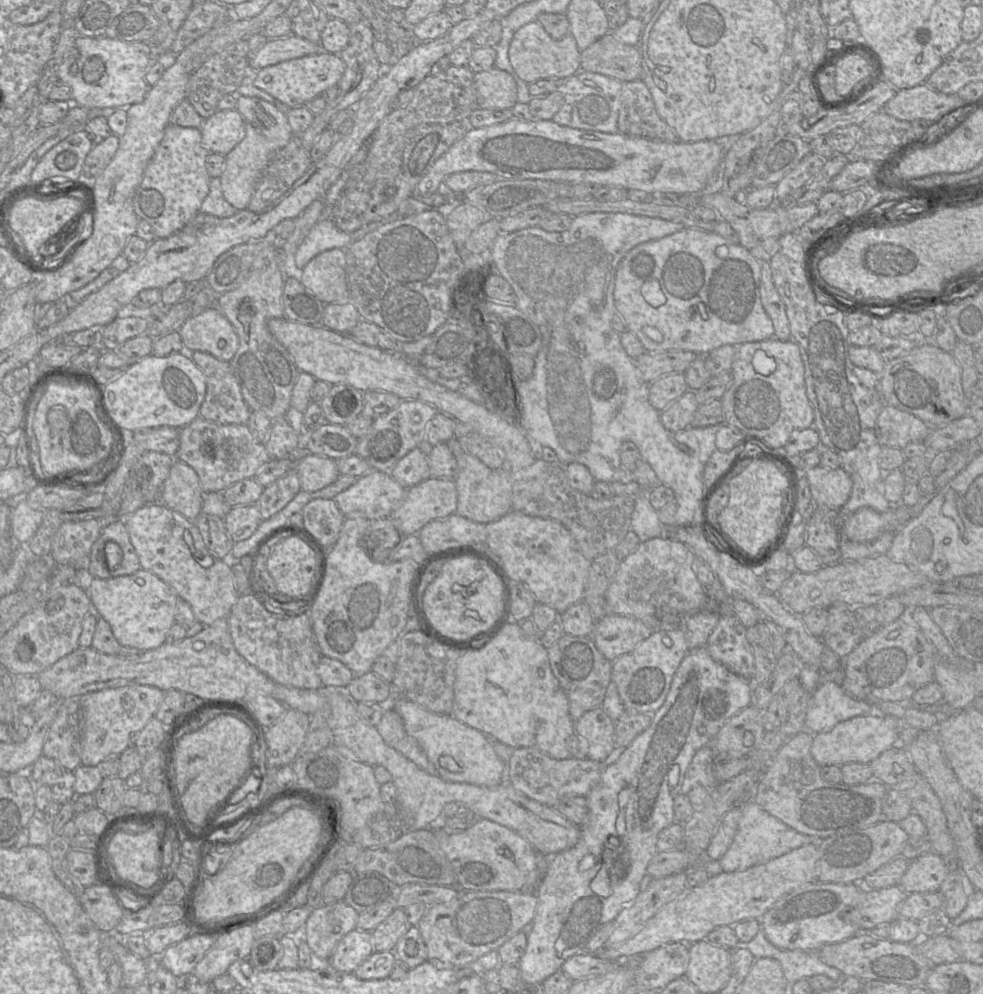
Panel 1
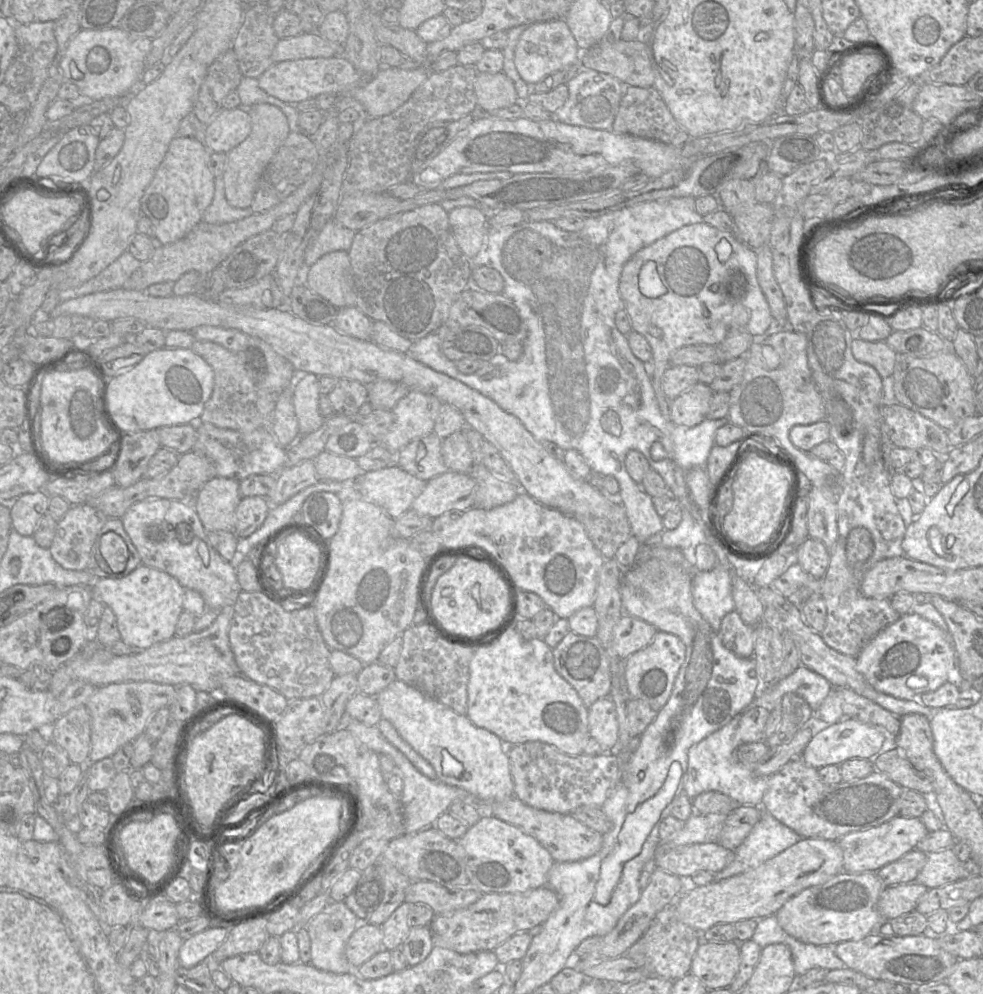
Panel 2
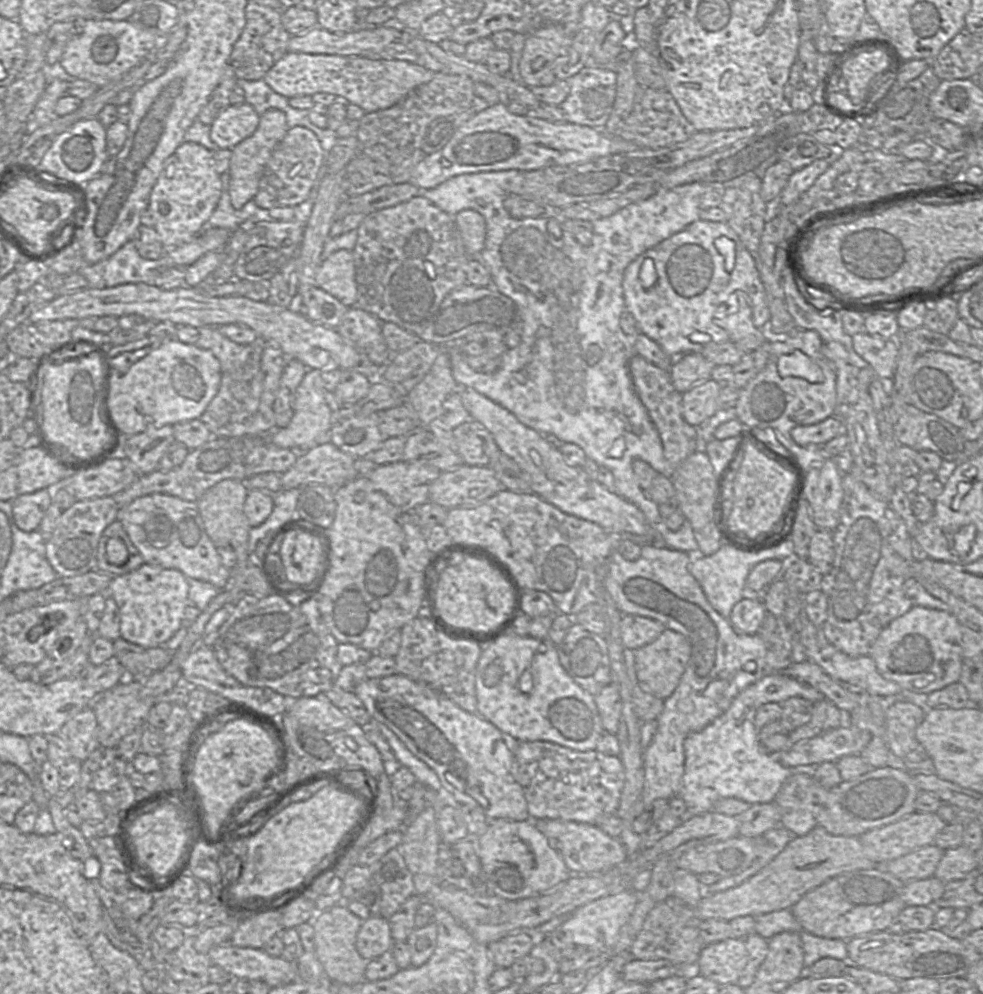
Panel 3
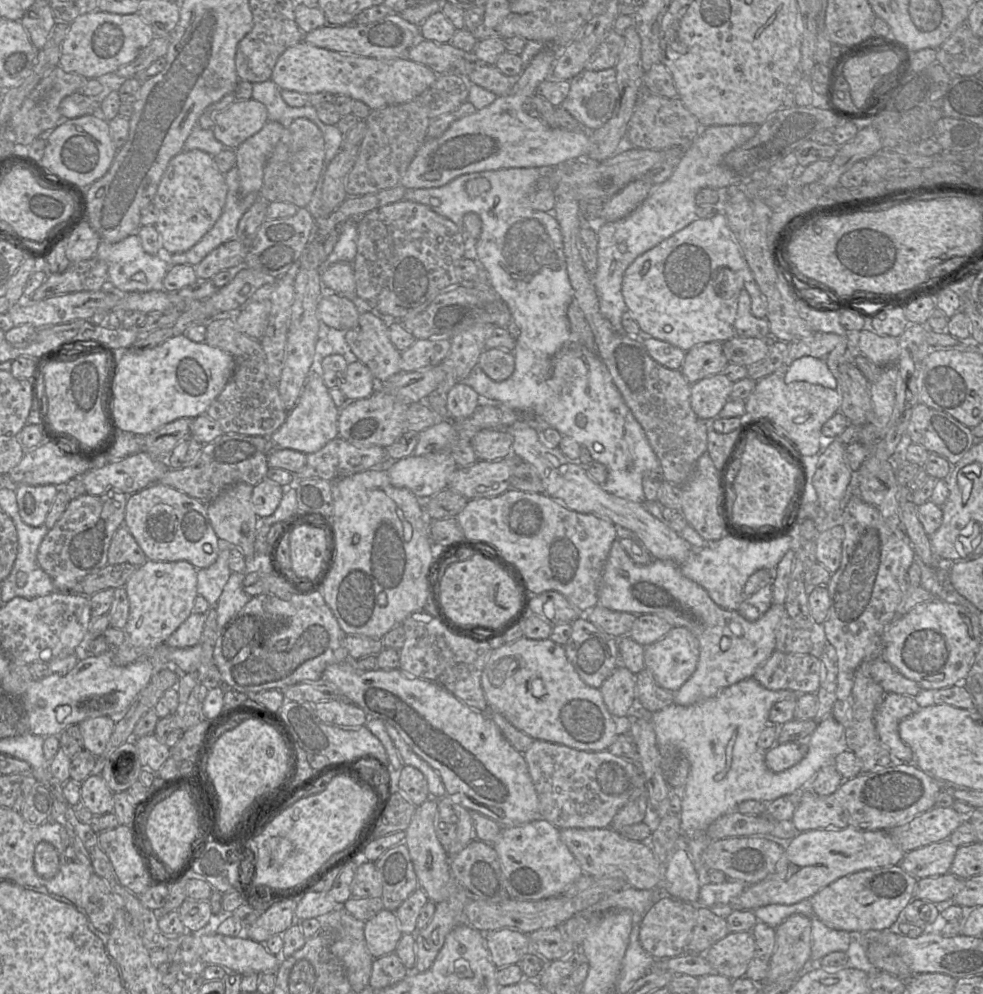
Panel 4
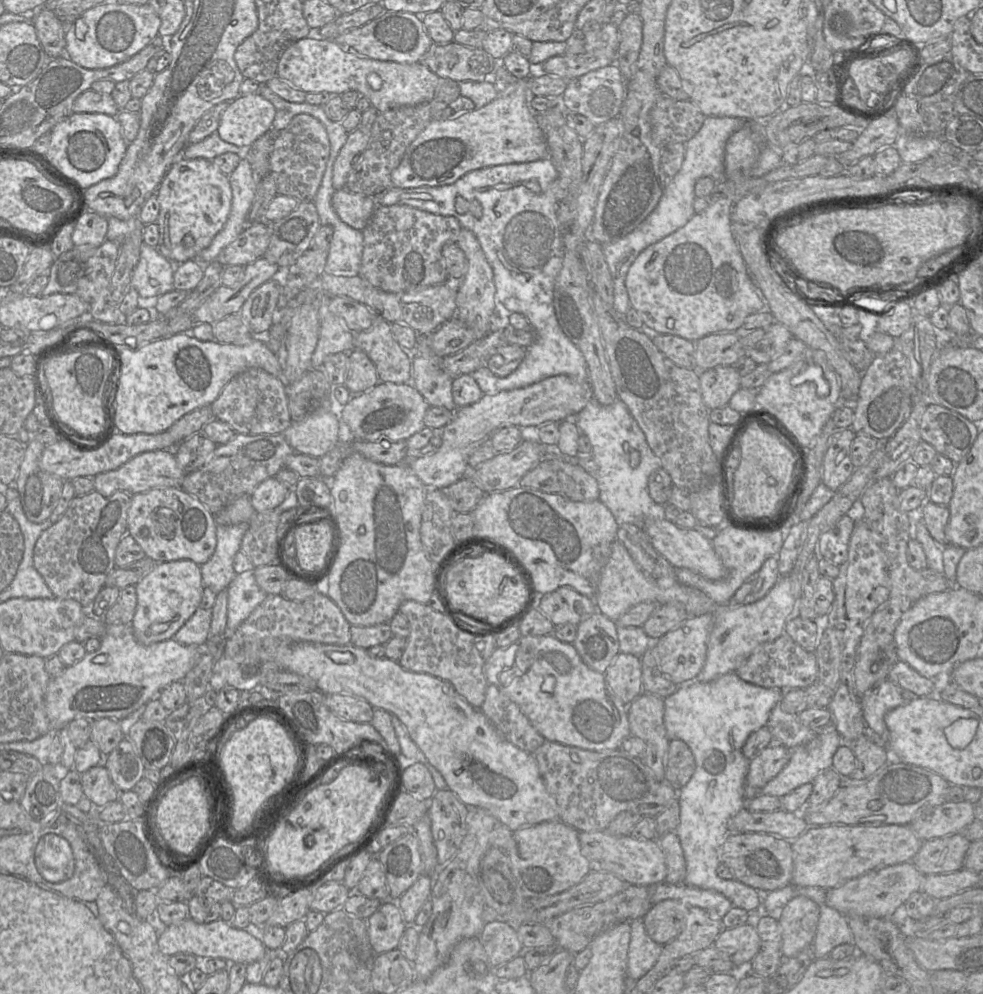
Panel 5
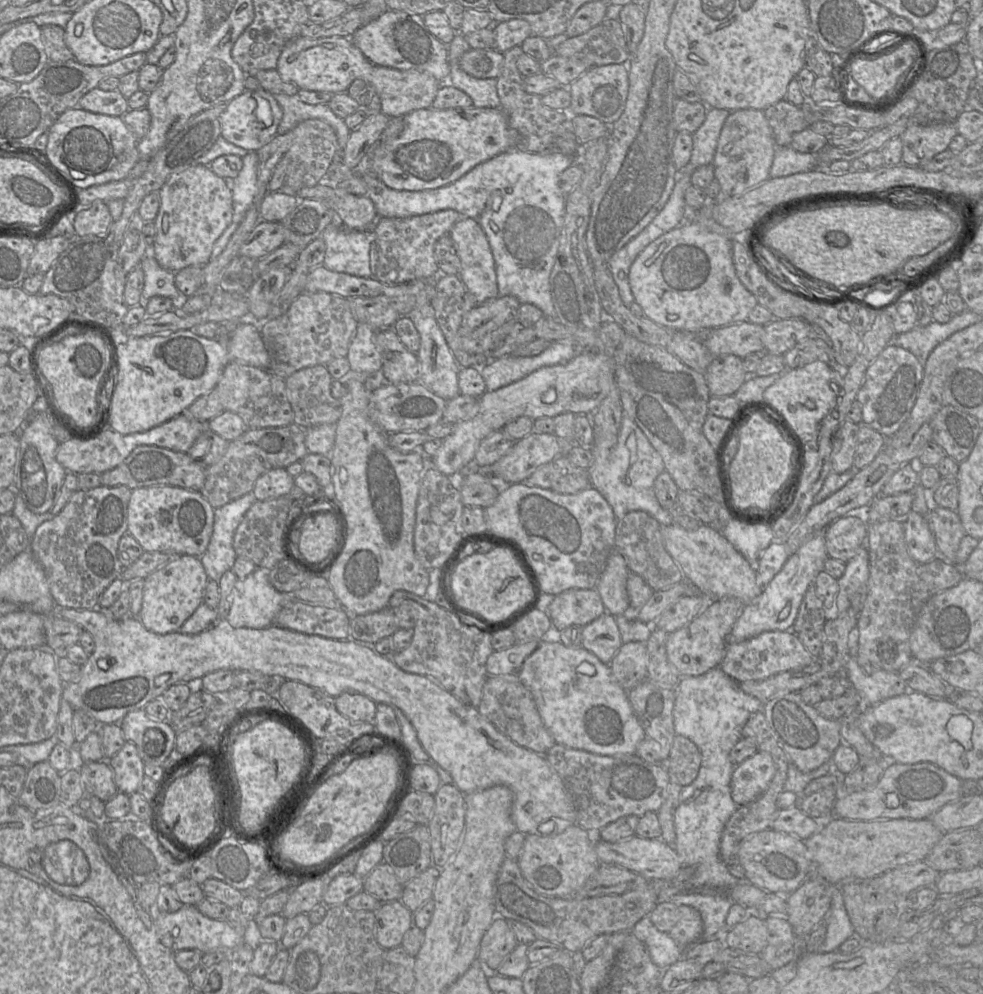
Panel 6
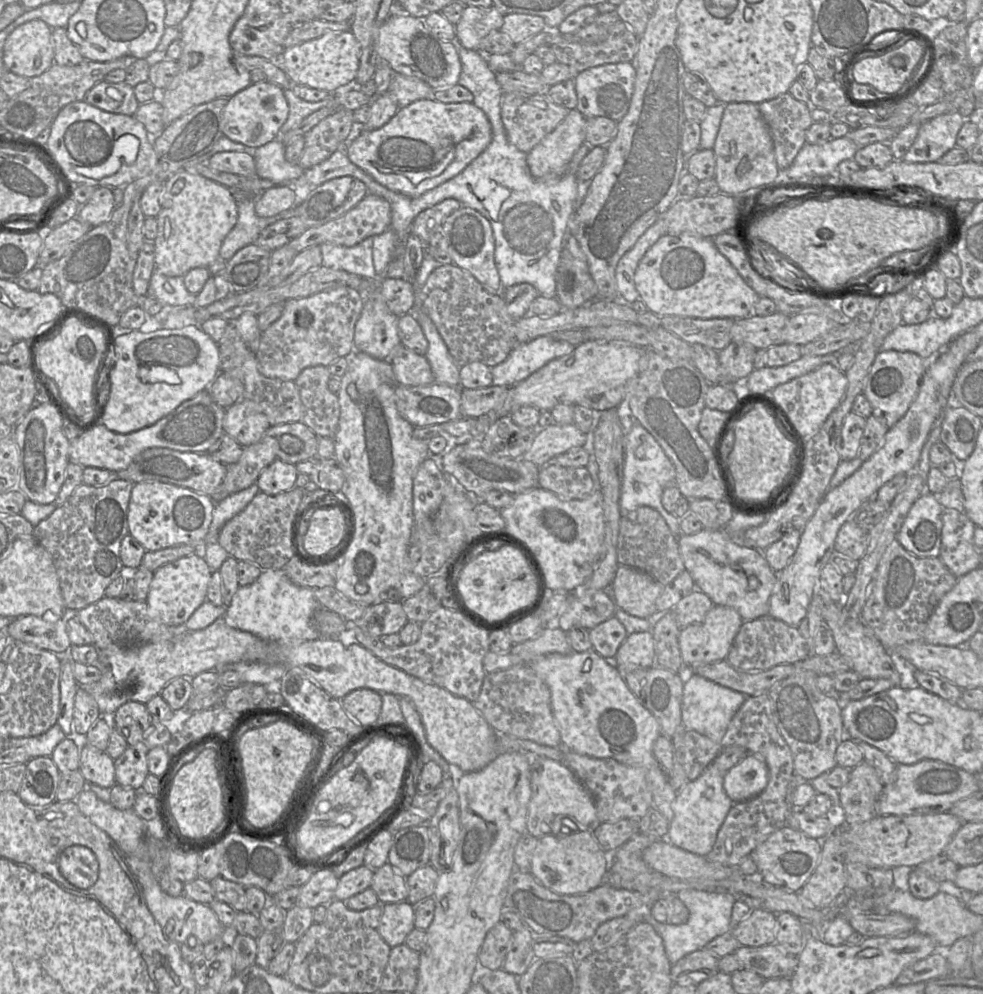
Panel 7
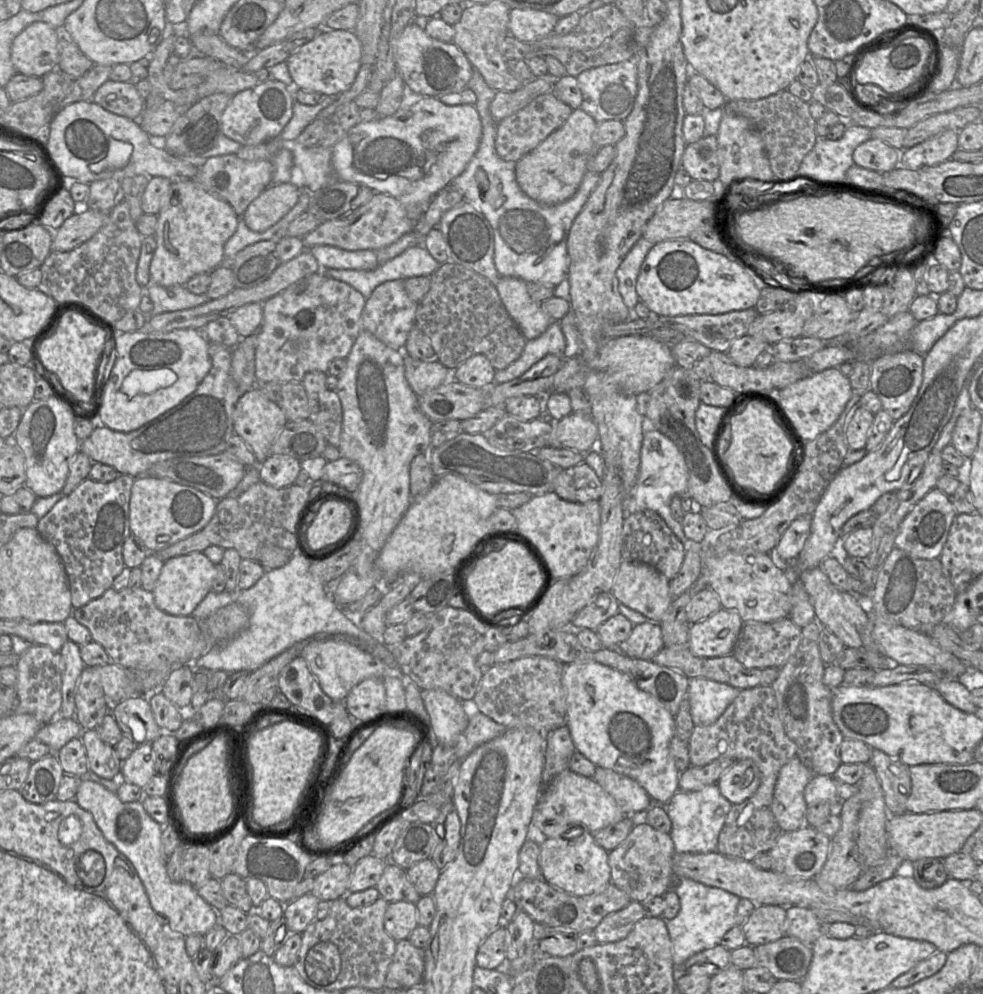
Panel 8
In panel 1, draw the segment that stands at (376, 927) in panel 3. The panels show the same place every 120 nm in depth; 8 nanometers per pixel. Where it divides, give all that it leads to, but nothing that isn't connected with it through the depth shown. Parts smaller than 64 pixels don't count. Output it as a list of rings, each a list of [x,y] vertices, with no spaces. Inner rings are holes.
[[[354,929],[339,941],[326,962],[338,971],[353,973],[373,953],[371,932]]]

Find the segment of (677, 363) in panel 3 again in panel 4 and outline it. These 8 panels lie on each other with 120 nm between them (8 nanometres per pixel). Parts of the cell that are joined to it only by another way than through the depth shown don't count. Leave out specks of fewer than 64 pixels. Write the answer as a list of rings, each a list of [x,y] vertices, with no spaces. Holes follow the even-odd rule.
[[[714,341],[695,345],[687,351],[680,370],[692,385],[703,378],[722,373],[728,364],[723,342]]]

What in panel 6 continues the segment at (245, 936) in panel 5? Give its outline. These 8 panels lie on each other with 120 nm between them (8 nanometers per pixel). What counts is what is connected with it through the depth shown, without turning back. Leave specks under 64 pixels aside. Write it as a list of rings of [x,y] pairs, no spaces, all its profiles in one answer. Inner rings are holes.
[[[183,905],[176,912],[159,913],[155,921],[155,929],[160,942],[173,952],[180,950],[199,950],[202,953],[214,950],[232,951],[246,941],[244,936],[226,921],[208,918],[193,905]]]

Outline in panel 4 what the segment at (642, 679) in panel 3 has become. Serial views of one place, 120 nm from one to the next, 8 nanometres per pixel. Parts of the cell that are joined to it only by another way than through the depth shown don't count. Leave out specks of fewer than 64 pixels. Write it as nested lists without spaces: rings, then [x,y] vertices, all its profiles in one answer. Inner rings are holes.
[[[672,627],[661,639],[645,646],[644,664],[661,687],[676,692],[694,673],[699,642],[686,627]]]

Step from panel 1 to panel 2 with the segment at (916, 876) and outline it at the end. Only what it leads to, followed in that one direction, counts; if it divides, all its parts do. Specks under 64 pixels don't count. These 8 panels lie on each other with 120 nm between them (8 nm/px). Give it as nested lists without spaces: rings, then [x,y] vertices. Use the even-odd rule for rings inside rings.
[[[952,848],[927,854],[925,866],[919,872],[915,882],[928,889],[939,888],[961,880],[963,864]]]

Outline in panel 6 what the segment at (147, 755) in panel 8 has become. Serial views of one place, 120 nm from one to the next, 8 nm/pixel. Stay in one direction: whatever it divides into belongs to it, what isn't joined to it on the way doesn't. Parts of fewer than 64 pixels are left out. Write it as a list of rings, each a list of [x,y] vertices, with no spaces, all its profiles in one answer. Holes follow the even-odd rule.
[[[125,742],[116,755],[105,760],[113,771],[113,780],[118,792],[127,795],[137,792],[137,788],[145,776],[145,764],[138,755],[135,745],[131,742]]]

